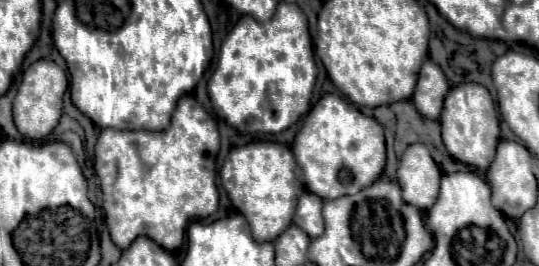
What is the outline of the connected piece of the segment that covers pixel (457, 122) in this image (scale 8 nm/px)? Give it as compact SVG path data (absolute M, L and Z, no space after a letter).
M461 83L453 87L445 97L445 105L439 121L443 129L443 143L449 155L453 155L461 163L467 163L479 169L489 167L499 143L499 119L497 119L495 103L483 85Z

